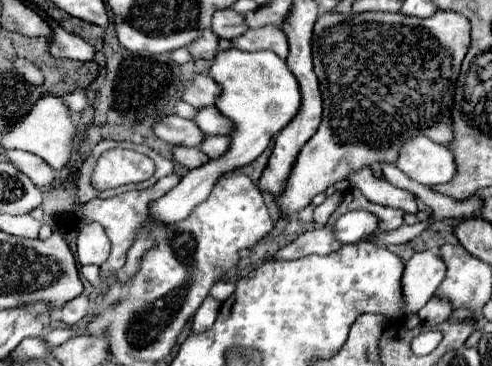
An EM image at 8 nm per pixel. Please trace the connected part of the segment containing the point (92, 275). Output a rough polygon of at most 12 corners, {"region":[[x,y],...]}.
{"region":[[93,264],[83,266],[81,274],[101,292],[99,268]]}

